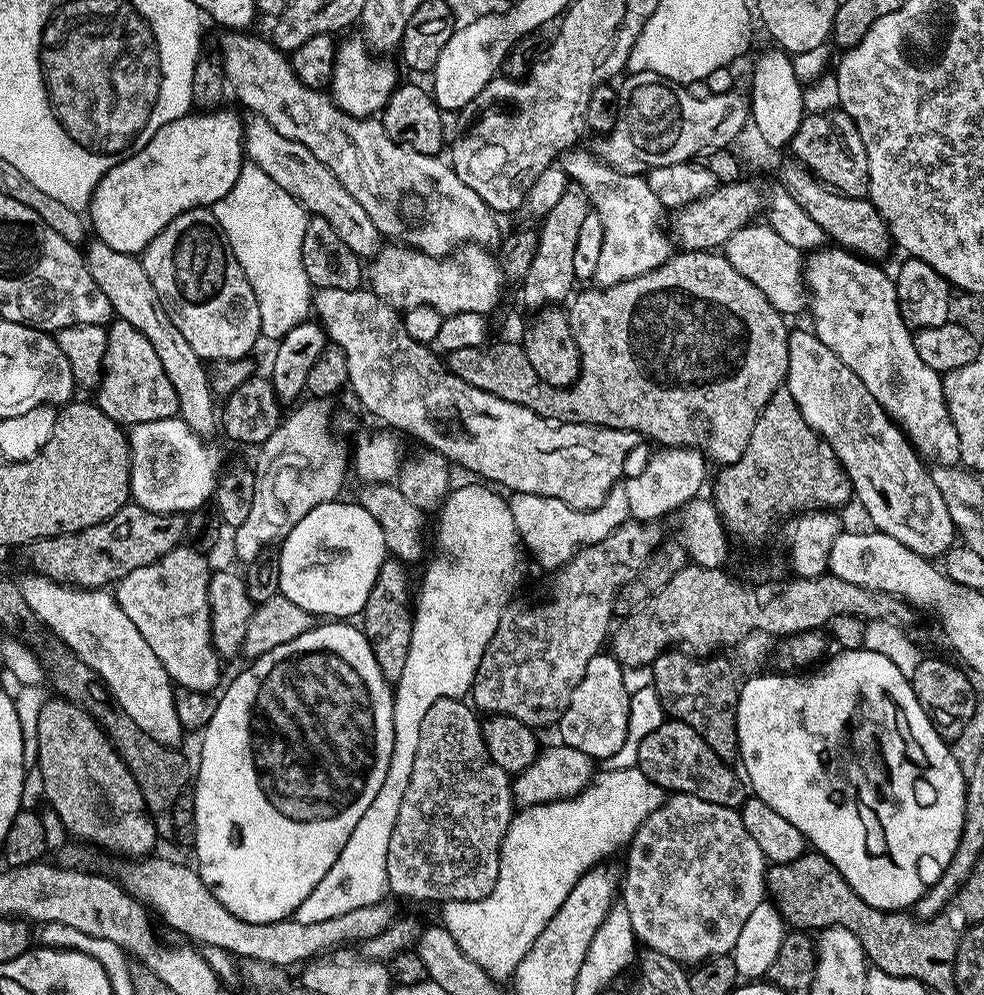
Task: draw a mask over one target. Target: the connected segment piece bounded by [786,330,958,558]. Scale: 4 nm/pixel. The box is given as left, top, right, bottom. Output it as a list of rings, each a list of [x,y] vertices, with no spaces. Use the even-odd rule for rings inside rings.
[[[793,331],[791,335],[789,335],[786,387],[790,390],[790,394],[794,398],[798,410],[802,414],[802,418],[806,418],[806,422],[809,426],[835,450],[836,457],[840,460],[840,465],[844,467],[849,480],[852,481],[853,493],[855,493],[857,497],[860,495],[860,500],[864,503],[864,508],[868,511],[869,518],[872,519],[871,527],[877,532],[883,532],[886,535],[890,535],[891,538],[897,539],[898,542],[902,542],[904,546],[909,547],[915,554],[929,558],[943,558],[947,556],[957,543],[958,533],[954,522],[950,518],[950,510],[946,510],[946,502],[942,502],[942,494],[938,494],[938,486],[934,486],[931,471],[929,471],[927,467],[924,469],[925,461],[918,455],[916,448],[913,447],[912,441],[904,435],[900,425],[884,411],[884,407],[876,401],[874,394],[870,394],[870,390],[864,385],[862,378],[858,378],[858,374],[854,374],[854,370],[847,368],[838,358],[838,354],[834,354],[834,350],[830,350],[830,346],[826,346],[816,337],[815,331]]]

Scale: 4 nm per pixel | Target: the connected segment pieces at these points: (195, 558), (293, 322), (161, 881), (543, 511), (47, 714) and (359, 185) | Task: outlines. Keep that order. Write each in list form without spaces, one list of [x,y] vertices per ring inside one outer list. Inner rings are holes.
[[[191,546],[175,548],[150,566],[130,570],[115,585],[114,595],[126,618],[134,622],[138,634],[150,642],[150,650],[158,654],[173,685],[215,693],[221,687],[222,657],[212,644],[212,611],[208,605],[210,567],[204,560],[207,559]]]
[[[251,162],[245,163],[244,169],[240,171],[238,182],[234,182],[230,194],[226,194],[226,198],[211,205],[210,210],[214,214],[217,226],[224,231],[234,258],[238,258],[254,290],[263,335],[269,336],[273,342],[283,340],[284,336],[290,334],[290,330],[294,330],[309,319],[314,308],[314,285],[309,282],[304,269],[304,239],[310,219],[309,213],[304,211],[304,207],[298,201],[290,198],[286,190],[282,190],[282,186],[278,186],[278,182],[270,178],[270,174],[263,173],[258,165]]]
[[[144,858],[139,862],[125,863],[128,865],[121,870],[120,876],[118,875],[119,883],[137,900],[147,905],[149,909],[154,912],[156,910],[174,931],[181,932],[182,935],[189,936],[192,940],[197,940],[197,942],[192,941],[197,945],[204,944],[203,946],[208,948],[221,948],[231,952],[237,958],[266,962],[267,964],[273,964],[275,968],[288,970],[291,969],[291,964],[300,966],[305,962],[311,962],[331,953],[328,951],[331,948],[338,947],[339,944],[352,944],[355,940],[357,942],[372,940],[374,934],[382,934],[382,930],[389,928],[398,919],[398,912],[396,912],[395,906],[391,904],[393,901],[385,898],[379,900],[377,904],[362,906],[358,910],[350,910],[350,914],[342,914],[338,918],[326,918],[326,922],[303,924],[294,918],[270,922],[269,924],[246,922],[245,920],[239,920],[234,914],[230,914],[230,910],[226,910],[226,906],[222,906],[222,902],[218,902],[218,898],[214,898],[214,894],[208,889],[206,882],[202,882],[200,873],[195,867],[189,866],[187,868],[186,865],[175,864],[172,860],[152,859]]]
[[[614,490],[609,494],[601,508],[592,512],[579,512],[566,502],[558,502],[558,498],[546,498],[538,494],[515,493],[511,497],[510,507],[514,514],[514,524],[518,526],[520,542],[527,555],[532,556],[544,568],[559,570],[572,557],[591,544],[613,535],[625,521],[629,519],[628,499],[623,490]]]
[[[50,698],[42,706],[38,714],[38,742],[34,746],[36,760],[40,763],[40,784],[44,787],[47,807],[58,814],[60,828],[70,835],[77,836],[77,841],[85,845],[97,844],[108,852],[117,852],[124,858],[144,858],[158,841],[156,824],[148,815],[148,807],[142,798],[142,790],[138,790],[138,782],[134,782],[134,774],[122,762],[122,758],[114,750],[110,738],[102,730],[102,726],[75,704],[61,698]]]
[[[228,34],[224,40],[224,54],[222,53],[222,63],[224,70],[224,82],[229,93],[236,95],[236,100],[244,108],[249,108],[252,116],[261,116],[266,122],[270,122],[270,126],[274,126],[274,130],[278,130],[278,134],[282,134],[282,138],[290,138],[294,142],[298,142],[302,146],[306,146],[306,150],[310,150],[310,154],[314,154],[314,158],[318,158],[318,162],[322,162],[322,166],[326,166],[334,174],[334,178],[338,178],[338,182],[342,182],[342,186],[346,186],[346,190],[350,190],[350,194],[354,194],[354,198],[358,198],[358,202],[362,206],[362,210],[366,210],[366,214],[370,214],[370,222],[374,222],[374,226],[378,226],[381,237],[390,239],[392,242],[399,242],[401,245],[415,248],[417,252],[424,252],[428,256],[437,256],[439,258],[447,257],[449,254],[455,253],[459,244],[463,246],[490,246],[500,236],[500,228],[496,225],[498,220],[497,213],[486,206],[486,202],[482,202],[482,198],[478,198],[478,194],[474,194],[474,190],[470,190],[470,186],[466,186],[466,182],[462,182],[462,178],[458,178],[458,174],[447,163],[443,164],[440,156],[426,156],[411,152],[402,144],[391,140],[388,133],[385,132],[383,123],[377,122],[372,118],[361,118],[359,116],[351,116],[346,114],[335,102],[332,101],[331,95],[325,94],[323,91],[309,88],[307,84],[301,82],[296,74],[292,61],[275,43],[267,44],[264,40],[258,40],[252,34]]]

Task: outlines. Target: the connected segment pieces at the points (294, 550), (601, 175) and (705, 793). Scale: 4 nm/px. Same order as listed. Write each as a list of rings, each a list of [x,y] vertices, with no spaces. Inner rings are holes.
[[[337,498],[319,504],[310,510],[310,514],[306,514],[306,518],[302,518],[302,522],[298,522],[298,526],[294,526],[294,530],[290,530],[290,534],[285,536],[282,543],[279,545],[278,553],[281,564],[281,580],[279,593],[284,595],[294,602],[295,605],[300,606],[302,610],[306,611],[313,618],[356,618],[363,613],[366,606],[366,600],[370,598],[370,592],[378,578],[378,572],[382,570],[382,562],[389,559],[390,553],[386,546],[386,538],[382,526],[378,522],[374,522],[374,518],[370,518],[370,514],[366,514],[366,510],[359,502],[352,502],[352,504],[343,504],[343,499]]]
[[[572,156],[568,160],[572,168],[571,179],[600,203],[598,215],[607,222],[604,225],[602,254],[596,267],[595,283],[601,289],[612,288],[627,280],[638,278],[655,268],[661,268],[673,255],[673,241],[664,233],[666,209],[660,204],[647,179],[640,174],[625,174],[607,162],[584,160],[584,156]]]
[[[671,718],[663,721],[644,741],[636,752],[635,763],[640,772],[650,778],[665,793],[685,792],[691,796],[702,798],[706,802],[714,802],[718,806],[743,808],[744,801],[749,799],[750,792],[742,779],[741,773],[732,769],[729,761],[718,758],[706,742],[702,742],[702,734],[690,730],[686,722],[678,722]],[[745,788],[745,789],[744,789]]]

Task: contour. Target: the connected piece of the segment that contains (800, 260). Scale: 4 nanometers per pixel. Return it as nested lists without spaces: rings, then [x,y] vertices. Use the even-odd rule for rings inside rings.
[[[753,222],[747,228],[734,234],[730,243],[730,259],[734,270],[742,274],[766,296],[770,306],[785,318],[796,316],[807,309],[810,297],[806,287],[806,260],[800,249],[790,246],[790,242],[778,238],[767,223]]]

